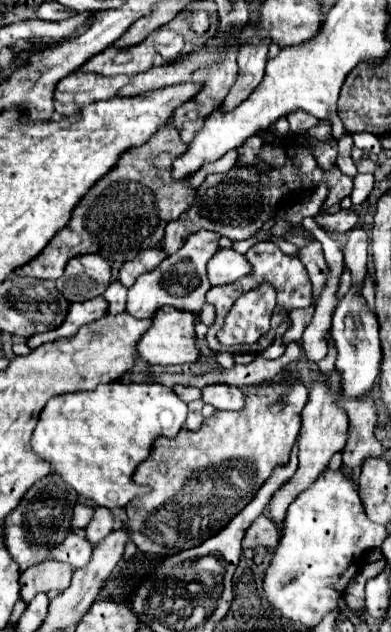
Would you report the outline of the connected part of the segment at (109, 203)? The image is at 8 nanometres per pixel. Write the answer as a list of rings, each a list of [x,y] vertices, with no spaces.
[[[172,119],[144,145],[124,151],[110,173],[98,179],[80,199],[68,225],[60,229],[32,261],[16,269],[16,275],[58,279],[68,259],[86,253],[102,255],[116,269],[118,265],[132,261],[140,251],[160,245],[168,221],[180,217],[188,207],[192,207],[196,197],[196,189],[190,185],[190,179],[172,177],[172,161],[184,151],[186,145],[182,145]]]

